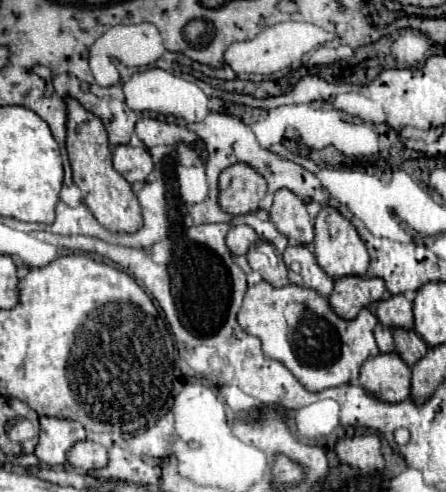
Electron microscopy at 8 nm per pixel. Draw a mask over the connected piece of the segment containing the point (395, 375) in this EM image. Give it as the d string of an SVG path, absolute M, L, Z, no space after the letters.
M381 353L363 363L359 385L369 395L379 395L385 403L401 403L411 391L411 369L399 355Z

